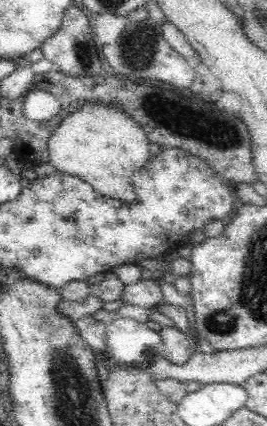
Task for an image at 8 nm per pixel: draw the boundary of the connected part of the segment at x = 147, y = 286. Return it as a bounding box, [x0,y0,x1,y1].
[119,274,163,310]

